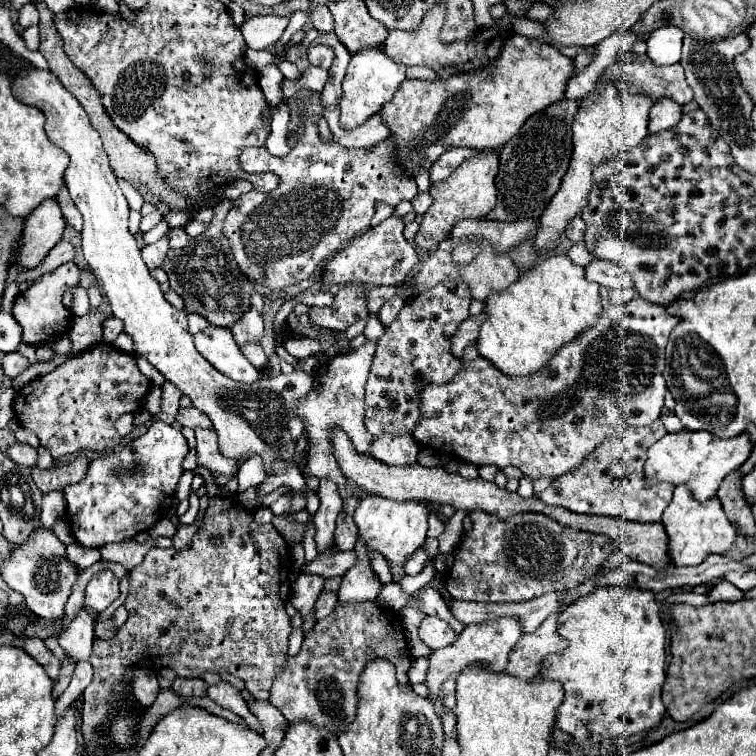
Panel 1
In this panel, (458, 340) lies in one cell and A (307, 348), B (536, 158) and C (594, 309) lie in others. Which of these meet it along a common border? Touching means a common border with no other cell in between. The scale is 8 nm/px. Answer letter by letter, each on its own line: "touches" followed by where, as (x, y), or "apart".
A: apart
B: apart
C: touches (481, 326)

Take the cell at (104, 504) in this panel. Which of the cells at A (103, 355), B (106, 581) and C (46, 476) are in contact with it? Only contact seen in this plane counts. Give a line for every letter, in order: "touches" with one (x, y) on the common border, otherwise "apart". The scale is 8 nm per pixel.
A: touches (107, 450)
B: apart
C: touches (78, 481)

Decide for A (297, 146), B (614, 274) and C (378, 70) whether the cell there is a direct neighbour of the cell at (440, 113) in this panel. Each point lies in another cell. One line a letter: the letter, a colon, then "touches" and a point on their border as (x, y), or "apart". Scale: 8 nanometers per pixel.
A: touches (399, 158)
B: apart
C: touches (393, 94)

